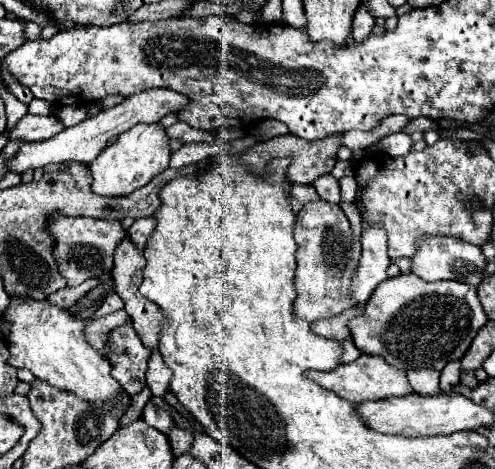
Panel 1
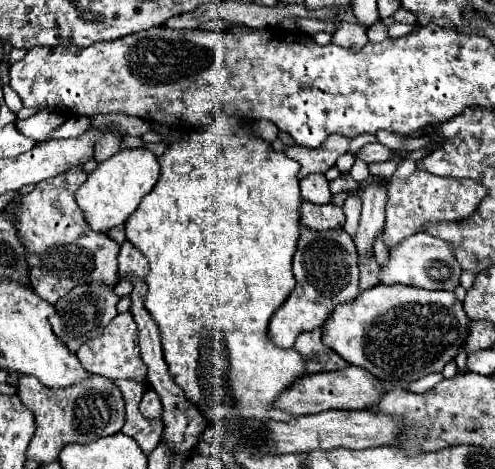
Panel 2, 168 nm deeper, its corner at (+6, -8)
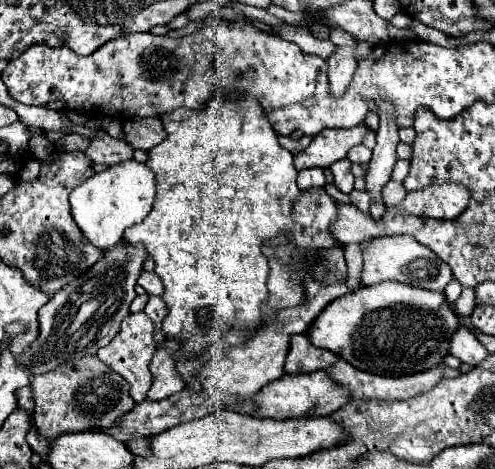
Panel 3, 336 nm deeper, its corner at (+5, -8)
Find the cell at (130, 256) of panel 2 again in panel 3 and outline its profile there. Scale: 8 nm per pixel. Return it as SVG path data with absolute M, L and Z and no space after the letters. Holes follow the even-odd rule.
M143 270L139 280L137 280L137 284L143 286L147 294L153 294L153 296L161 296L163 294L163 284L161 284L161 280L159 280L159 276L155 272L145 272Z

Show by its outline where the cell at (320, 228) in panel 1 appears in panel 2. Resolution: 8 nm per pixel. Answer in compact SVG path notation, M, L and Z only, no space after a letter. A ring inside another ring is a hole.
M302 226L294 254L296 288L270 320L270 336L280 348L292 348L298 334L324 326L336 306L352 302L358 294L358 254L352 236L338 228L318 232Z

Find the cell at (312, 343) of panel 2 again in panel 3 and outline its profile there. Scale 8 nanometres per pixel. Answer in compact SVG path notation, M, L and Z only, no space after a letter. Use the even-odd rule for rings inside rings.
M295 334L289 340L289 354L285 360L285 372L287 374L301 374L301 372L317 372L321 368L331 366L337 362L339 356L311 346L305 334Z

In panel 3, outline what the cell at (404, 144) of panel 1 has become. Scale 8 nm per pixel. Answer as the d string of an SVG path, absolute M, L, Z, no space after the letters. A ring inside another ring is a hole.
M359 144L359 146L355 146L355 148L351 148L351 150L347 152L347 158L349 158L353 164L367 164L367 162L371 160L371 150L365 148L363 144Z

